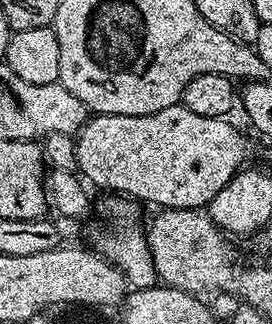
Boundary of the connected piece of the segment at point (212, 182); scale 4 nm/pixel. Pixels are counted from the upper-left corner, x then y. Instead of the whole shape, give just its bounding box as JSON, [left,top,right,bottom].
[75,103,249,210]

